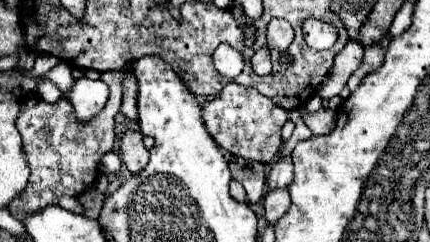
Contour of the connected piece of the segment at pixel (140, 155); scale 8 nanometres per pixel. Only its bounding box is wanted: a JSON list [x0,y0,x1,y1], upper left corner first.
[120,128,148,174]

